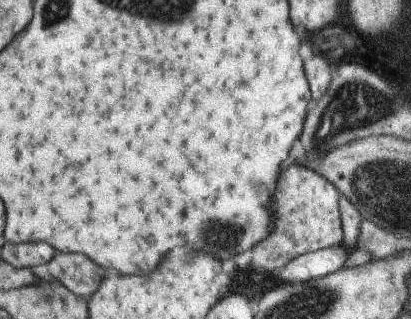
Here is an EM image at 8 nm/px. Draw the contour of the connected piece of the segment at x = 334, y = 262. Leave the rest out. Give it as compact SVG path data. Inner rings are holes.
M342 245L332 247L332 249L322 249L316 253L308 253L308 255L300 255L296 259L292 259L288 265L284 265L280 269L280 273L276 275L276 279L282 283L316 281L316 279L322 279L322 277L338 271L346 263L348 255L350 255L350 251Z

